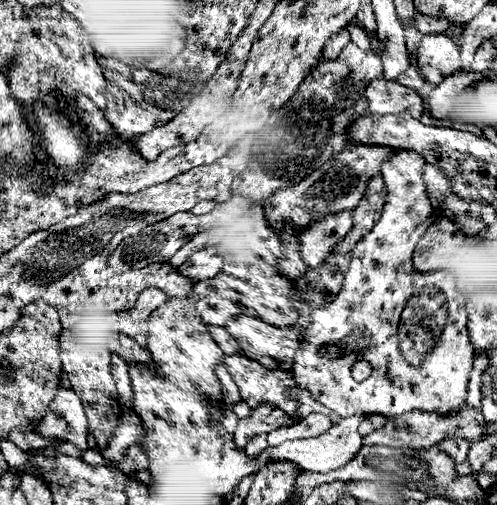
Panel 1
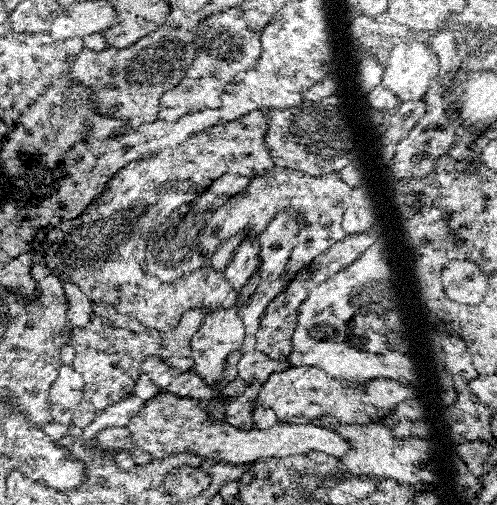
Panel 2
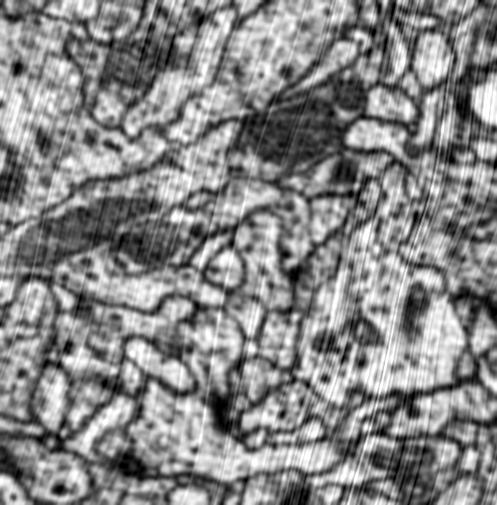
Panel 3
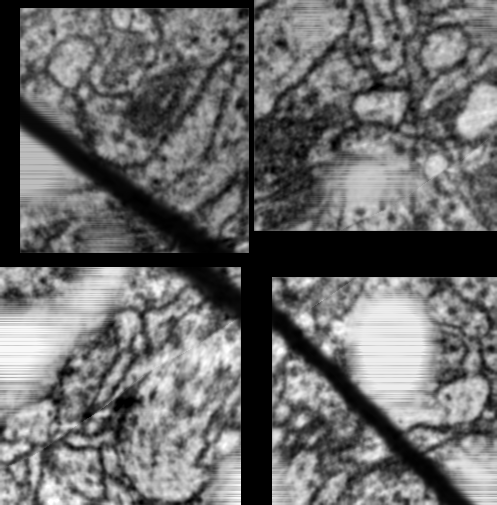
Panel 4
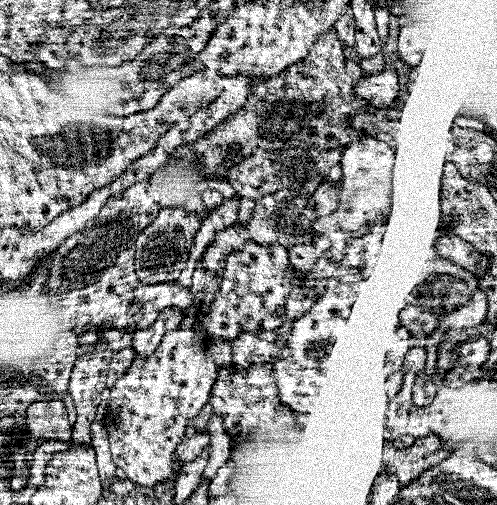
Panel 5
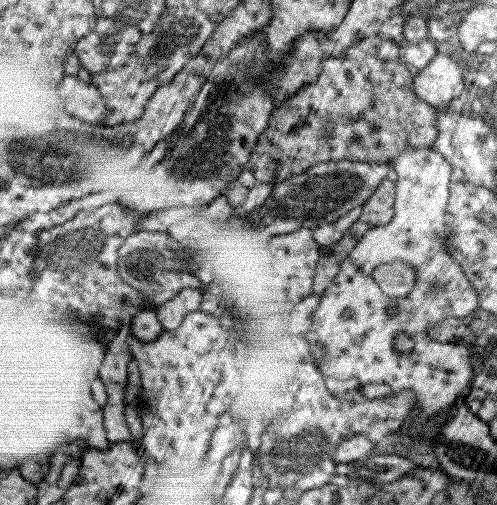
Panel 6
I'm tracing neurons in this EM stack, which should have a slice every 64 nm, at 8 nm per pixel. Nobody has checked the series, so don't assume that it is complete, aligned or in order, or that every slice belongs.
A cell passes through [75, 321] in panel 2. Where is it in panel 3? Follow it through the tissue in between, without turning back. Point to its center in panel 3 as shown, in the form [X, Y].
[66, 300]

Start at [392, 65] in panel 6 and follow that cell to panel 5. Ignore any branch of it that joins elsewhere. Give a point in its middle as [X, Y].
[312, 103]

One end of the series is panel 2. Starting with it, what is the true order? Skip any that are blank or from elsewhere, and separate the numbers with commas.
2, 3, 1, 4, 5, 6

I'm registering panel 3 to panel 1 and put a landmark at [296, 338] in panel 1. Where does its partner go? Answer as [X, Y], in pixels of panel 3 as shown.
[302, 327]

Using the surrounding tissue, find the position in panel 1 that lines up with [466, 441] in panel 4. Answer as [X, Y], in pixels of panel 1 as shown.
[455, 442]

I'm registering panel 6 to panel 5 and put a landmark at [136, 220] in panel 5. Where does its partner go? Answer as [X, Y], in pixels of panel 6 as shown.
[116, 233]

